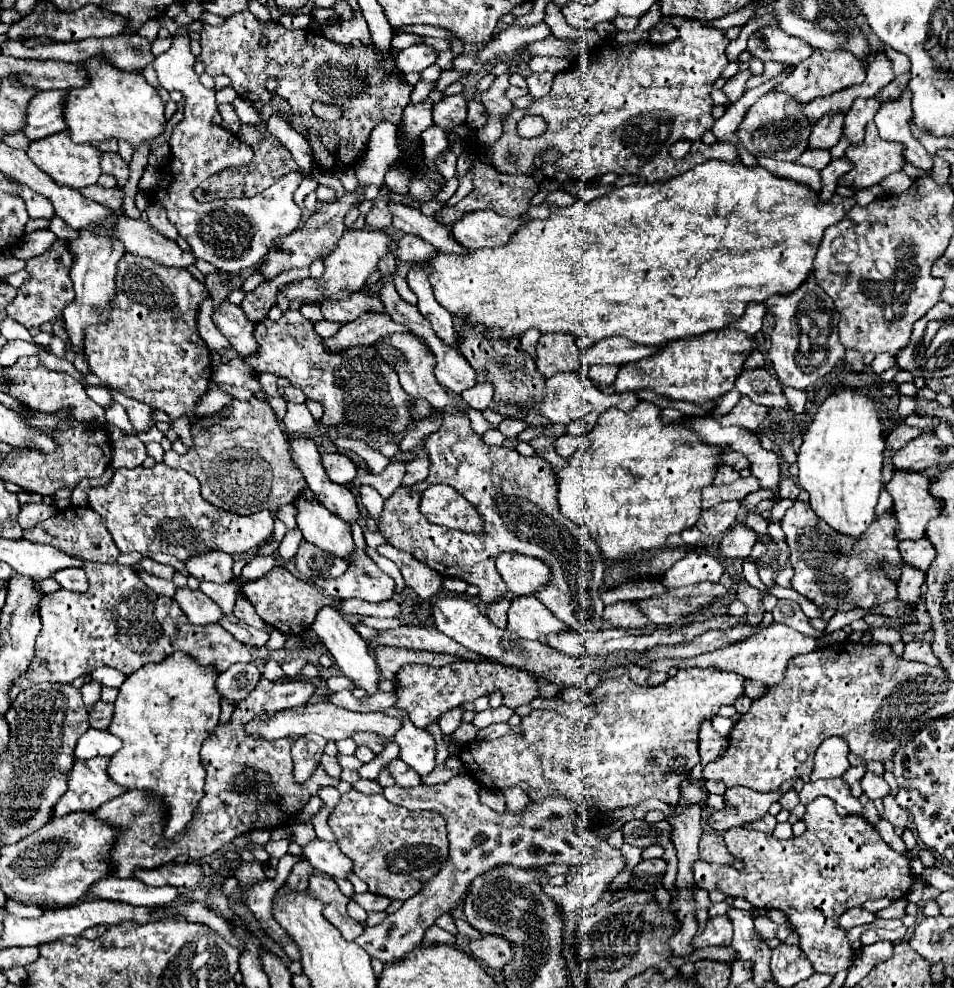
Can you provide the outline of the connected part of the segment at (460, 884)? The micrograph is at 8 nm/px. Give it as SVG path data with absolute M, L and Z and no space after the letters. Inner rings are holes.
M456 774L444 784L436 786L390 786L384 788L386 800L404 806L408 810L430 810L438 812L446 820L450 858L446 866L418 892L414 898L406 900L396 914L390 914L382 924L364 928L364 932L354 940L360 946L368 946L368 954L380 962L396 962L410 954L424 938L428 926L432 926L442 914L442 910L454 910L460 896L466 892L470 882L504 864L518 868L544 868L548 864L566 864L570 868L584 866L592 856L592 846L588 846L580 834L572 828L578 818L578 806L570 806L566 798L546 798L546 802L532 802L526 814L496 814L484 806L478 798L474 780L468 774Z

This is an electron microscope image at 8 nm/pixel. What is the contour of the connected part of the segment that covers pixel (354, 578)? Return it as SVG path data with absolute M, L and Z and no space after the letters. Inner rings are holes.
M356 550L356 554L348 570L338 578L316 578L314 583L322 588L324 594L332 598L362 598L368 602L390 600L396 588L396 582L384 574L376 562L364 554L364 550Z

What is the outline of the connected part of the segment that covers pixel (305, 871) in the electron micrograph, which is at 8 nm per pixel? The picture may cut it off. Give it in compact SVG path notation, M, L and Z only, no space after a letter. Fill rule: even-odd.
M304 860L304 862L298 862L294 868L292 868L292 872L290 872L290 876L288 876L288 880L286 880L286 884L282 886L282 890L278 892L278 894L290 894L290 892L306 892L306 888L308 888L308 876L310 874L316 874L316 870Z

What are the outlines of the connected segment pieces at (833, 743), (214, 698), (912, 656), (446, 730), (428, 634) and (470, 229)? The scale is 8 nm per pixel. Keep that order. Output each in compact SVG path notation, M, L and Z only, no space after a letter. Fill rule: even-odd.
M830 736L826 738L814 758L814 770L810 774L810 780L820 780L820 778L840 778L848 768L848 744L844 738Z
M170 654L164 662L144 666L130 674L120 686L120 694L114 702L114 718L110 720L108 732L122 740L122 748L110 758L108 776L126 790L142 790L146 796L160 798L164 804L164 840L174 838L192 820L194 808L204 798L206 770L200 758L200 746L212 734L220 716L220 698L216 692L218 672L204 668L194 662L188 654Z
M908 642L904 648L902 658L906 660L916 660L916 662L924 662L928 666L938 666L938 658L932 652L932 646L928 642Z
M456 706L456 708L448 710L448 712L444 712L444 714L438 718L438 726L440 726L442 734L450 736L450 734L460 726L462 714L464 714L464 708L462 708L462 706Z
M400 626L394 630L382 630L380 636L372 642L368 642L370 648L386 644L386 646L398 646L398 648L412 648L412 650L428 650L428 652L440 652L458 656L464 660L486 660L484 656L478 656L476 652L464 648L462 644L454 642L434 626Z
M476 210L452 222L448 230L460 246L478 250L506 244L510 234L516 232L522 224L524 222L520 218L506 218L492 210Z

